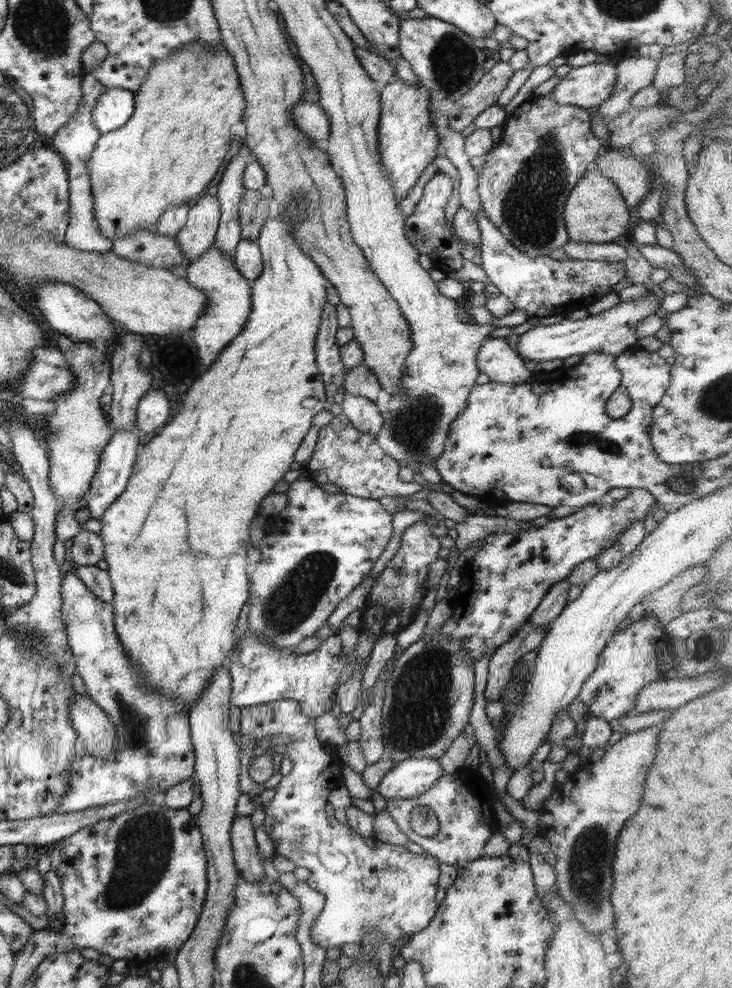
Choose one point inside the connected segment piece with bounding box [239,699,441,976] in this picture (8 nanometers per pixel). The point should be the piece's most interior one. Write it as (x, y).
(370, 887)

